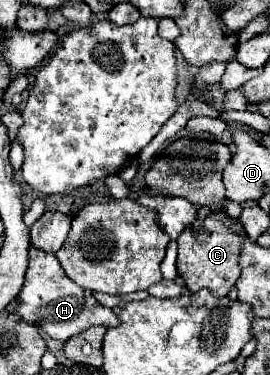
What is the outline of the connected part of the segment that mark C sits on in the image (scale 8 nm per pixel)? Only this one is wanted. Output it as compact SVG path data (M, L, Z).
M209 214L205 220L197 218L189 224L177 238L179 254L177 254L177 272L183 278L189 292L197 292L201 288L209 288L215 296L227 296L227 292L239 280L239 256L245 234L241 230L229 228L221 216Z

